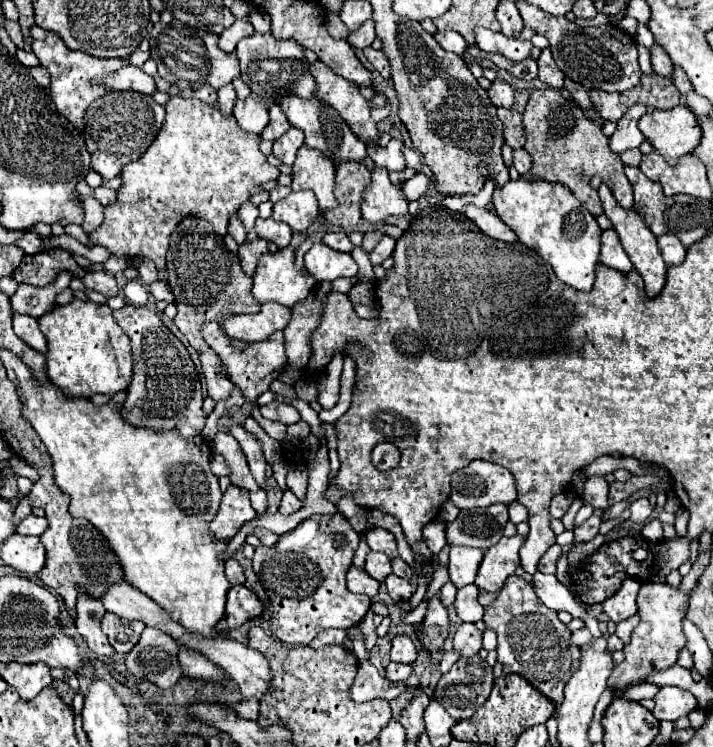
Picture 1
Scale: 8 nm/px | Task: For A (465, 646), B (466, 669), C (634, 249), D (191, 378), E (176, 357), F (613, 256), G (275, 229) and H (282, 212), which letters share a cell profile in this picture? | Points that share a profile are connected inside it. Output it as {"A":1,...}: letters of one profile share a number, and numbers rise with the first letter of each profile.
{"A":1,"B":2,"C":3,"D":4,"E":4,"F":5,"G":6,"H":7}

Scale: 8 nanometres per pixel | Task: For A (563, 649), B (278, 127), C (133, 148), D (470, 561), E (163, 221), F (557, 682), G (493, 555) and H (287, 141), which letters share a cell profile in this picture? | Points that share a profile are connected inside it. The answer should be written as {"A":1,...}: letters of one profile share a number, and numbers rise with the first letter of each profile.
{"A":1,"B":2,"C":3,"D":4,"E":5,"F":1,"G":6,"H":7}

